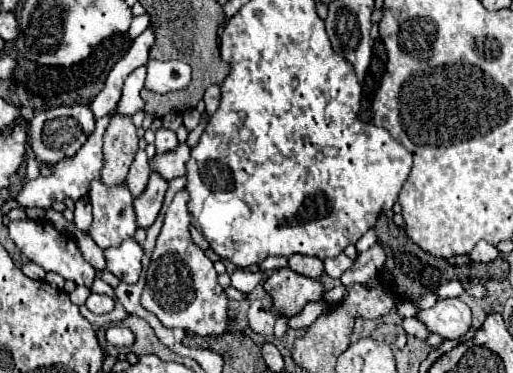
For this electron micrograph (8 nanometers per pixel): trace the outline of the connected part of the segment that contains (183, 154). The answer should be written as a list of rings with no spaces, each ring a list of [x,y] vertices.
[[[179,144],[173,152],[167,152],[163,156],[155,156],[151,160],[153,170],[161,172],[161,176],[165,176],[165,180],[173,180],[177,176],[185,176],[187,168],[187,160],[191,156],[191,148],[187,144]]]

